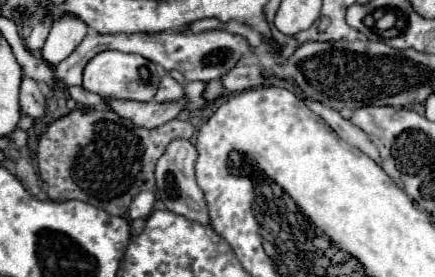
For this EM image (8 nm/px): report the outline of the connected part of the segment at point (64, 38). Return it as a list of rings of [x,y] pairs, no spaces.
[[[59,19],[59,23],[51,25],[49,37],[43,45],[43,59],[51,67],[59,65],[63,59],[67,59],[77,45],[87,35],[89,27],[83,27],[79,19]]]

